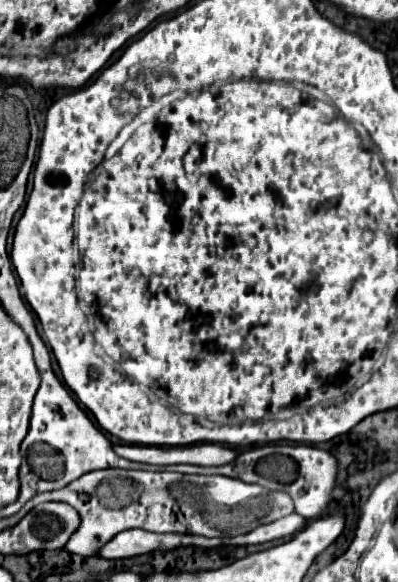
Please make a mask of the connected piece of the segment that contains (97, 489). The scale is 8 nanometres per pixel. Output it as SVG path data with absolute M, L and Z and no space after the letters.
M99 469L91 471L71 485L47 493L37 493L23 511L41 501L63 501L79 513L79 529L63 547L69 553L91 557L113 535L125 529L147 529L155 533L197 533L205 537L235 537L259 525L273 523L295 511L289 493L265 491L261 485L249 485L223 475L181 475L167 471L127 471Z

